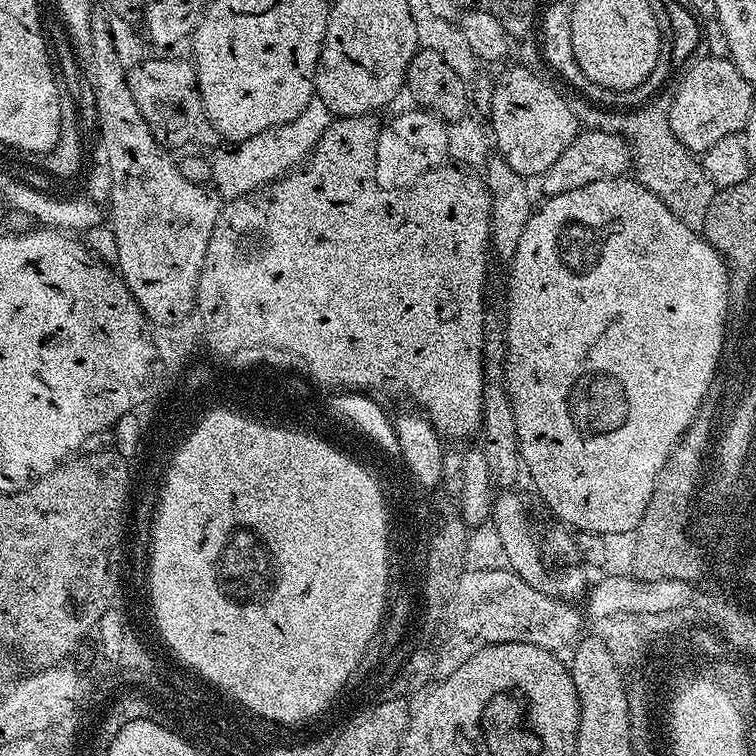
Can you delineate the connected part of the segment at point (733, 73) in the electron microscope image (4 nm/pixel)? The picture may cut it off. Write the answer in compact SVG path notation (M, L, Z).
M705 55L703 59L687 65L688 73L681 78L668 105L671 129L682 146L694 154L703 154L722 138L743 133L744 123L750 118L750 110L754 106L753 81L742 78L731 59L710 55Z

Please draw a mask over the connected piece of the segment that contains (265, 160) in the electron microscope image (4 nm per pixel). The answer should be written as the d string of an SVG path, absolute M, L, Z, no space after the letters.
M315 98L308 103L306 110L298 114L290 122L282 126L274 126L262 134L254 134L254 138L235 141L231 146L220 146L216 153L211 153L212 184L216 192L225 201L237 200L247 192L269 184L271 180L278 180L293 168L307 160L312 149L316 147L318 138L328 129L334 117L326 110L321 100Z

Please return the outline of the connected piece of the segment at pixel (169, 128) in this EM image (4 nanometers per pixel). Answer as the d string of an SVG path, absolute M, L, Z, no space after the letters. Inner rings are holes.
M145 59L127 72L130 93L149 124L154 138L165 149L180 148L192 140L196 127L202 124L204 107L200 91L196 89L196 65L191 59L151 60Z

